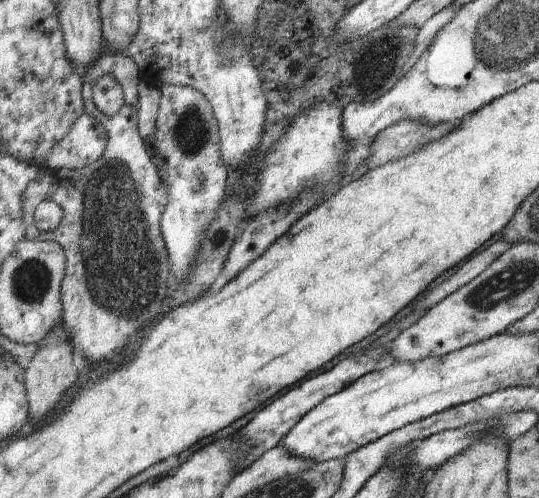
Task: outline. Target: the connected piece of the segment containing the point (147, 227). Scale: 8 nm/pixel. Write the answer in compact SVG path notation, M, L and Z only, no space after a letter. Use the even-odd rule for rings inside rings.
M103 50L101 56L89 66L87 76L82 77L82 96L86 113L97 118L109 134L105 154L95 164L82 169L52 170L51 174L45 174L41 180L29 184L27 192L23 194L23 220L27 226L27 239L31 242L57 242L66 252L67 268L62 282L63 328L69 334L75 354L79 359L87 360L89 364L101 363L105 358L113 359L115 353L124 353L123 346L127 344L133 332L137 332L149 322L159 320L157 316L165 298L167 278L171 278L172 262L160 226L169 204L167 186L150 152L147 152L147 145L139 132L141 76L138 64L127 56L126 52L113 54L113 50ZM107 74L111 74L121 84L125 93L125 104L115 116L107 116L101 112L93 100L93 90L97 82ZM47 199L59 204L65 213L59 228L50 232L39 230L35 224L35 212L39 204L43 204Z

